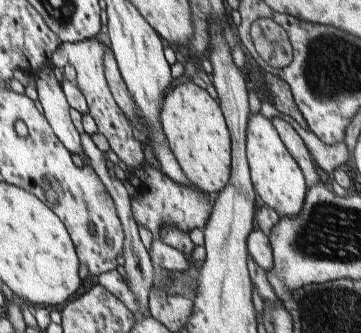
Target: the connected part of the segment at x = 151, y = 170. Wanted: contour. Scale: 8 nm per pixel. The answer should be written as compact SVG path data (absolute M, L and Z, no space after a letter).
M145 164L144 171L148 174L148 180L142 182L139 199L129 197L134 218L139 226L150 229L154 239L160 239L164 227L178 227L184 232L190 232L194 228L204 229L210 219L215 200L214 197L196 187L178 184L163 171L150 164Z

